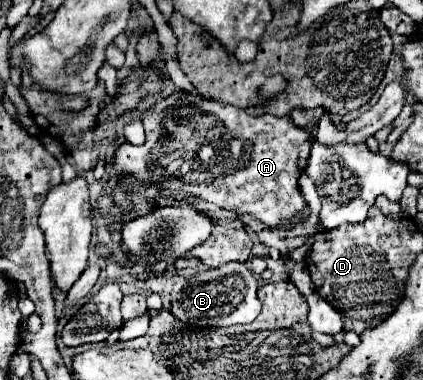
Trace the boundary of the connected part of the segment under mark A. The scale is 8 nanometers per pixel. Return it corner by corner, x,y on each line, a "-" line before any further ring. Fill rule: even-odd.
178,91
178,93
174,93
174,95
166,97
166,99
160,99
158,105
144,115
144,129
146,129
146,143
144,143
144,145
136,147
136,145
126,143
126,145
122,145
122,147
118,149
116,159
114,159
114,167
112,167
114,177
108,181
108,187
118,185
118,183
122,181
122,173
126,173
126,175
132,177
132,179
142,179
142,181
146,181
146,183
152,183
152,185
160,187
160,189
166,191
166,193
170,191
170,195
184,193
184,195
192,195
192,197
198,197
198,199
206,199
206,201
216,203
218,207
224,207
224,209
230,209
230,211
250,213
250,215
254,215
258,221
266,223
268,227
280,225
282,219
290,219
292,215
304,211
304,207
306,207
304,197
300,195
300,189
298,189
298,177
302,175
302,171
304,171
304,167
306,167
308,151
310,151
310,145
312,145
314,137
308,133
308,129
296,127
296,125
290,121
290,117
274,117
274,115
268,115
268,113
256,117
256,115
248,115
248,113
242,111
242,109
236,109
236,107
230,107
230,105
222,105
222,103
218,103
218,101
204,99
204,97
200,97
200,95
192,95
192,93
182,93
182,91

